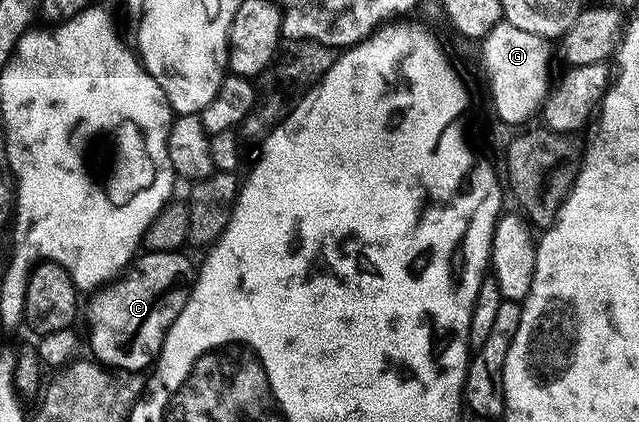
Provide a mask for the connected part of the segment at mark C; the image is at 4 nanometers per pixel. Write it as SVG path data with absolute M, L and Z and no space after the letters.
M146 251L139 254L130 266L116 279L98 288L89 296L90 308L85 308L84 319L90 322L90 347L97 362L120 371L145 372L162 352L162 342L166 340L166 330L174 324L176 317L184 309L194 287L196 263L177 251Z

